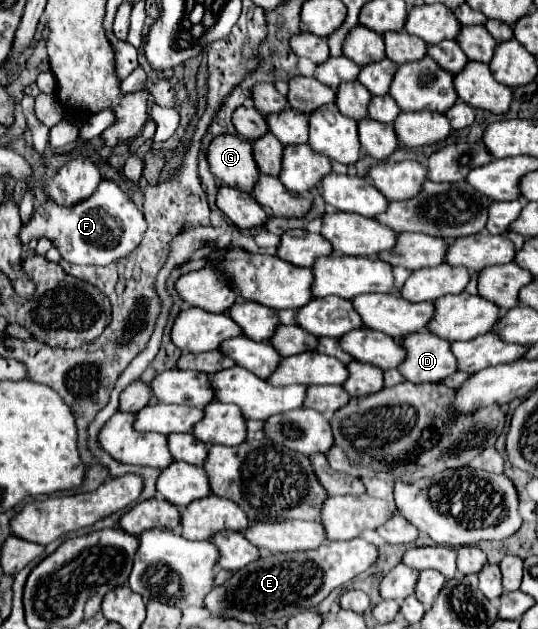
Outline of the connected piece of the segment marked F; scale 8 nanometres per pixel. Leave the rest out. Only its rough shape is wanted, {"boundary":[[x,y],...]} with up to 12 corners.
{"boundary":[[113,180],[91,198],[47,198],[21,224],[71,264],[107,266],[143,240],[147,220]]}

